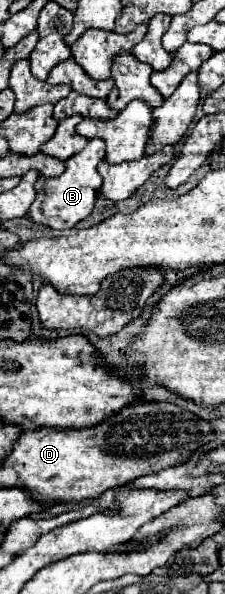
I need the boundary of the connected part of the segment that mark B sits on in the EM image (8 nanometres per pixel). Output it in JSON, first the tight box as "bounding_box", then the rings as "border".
{"bounding_box":[29,138,105,230],"border":[[[95,138],[89,140],[89,144],[75,154],[71,160],[65,162],[65,172],[57,178],[43,178],[39,176],[35,182],[37,198],[29,208],[29,218],[37,224],[55,228],[55,230],[69,230],[73,228],[79,220],[87,218],[93,210],[95,198],[97,198],[97,188],[101,186],[101,176],[97,172],[97,164],[105,158],[105,146],[103,140]]]}

